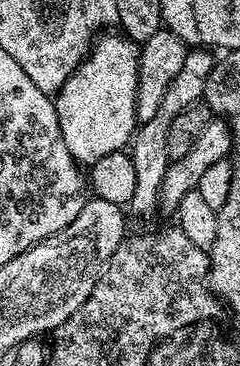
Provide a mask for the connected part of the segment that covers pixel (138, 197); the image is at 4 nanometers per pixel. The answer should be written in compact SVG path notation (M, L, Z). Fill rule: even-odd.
M207 48L188 49L185 64L181 64L181 72L173 76L173 84L169 92L165 92L165 100L161 100L161 108L157 108L157 116L153 116L153 120L142 123L129 143L129 155L136 172L136 183L129 209L135 214L156 213L162 181L165 180L166 170L173 161L167 147L169 124L173 124L173 120L177 120L177 116L181 116L185 108L196 105L202 99L205 84L209 80L209 72L213 72L217 61L216 55L213 56L211 53L212 51Z

